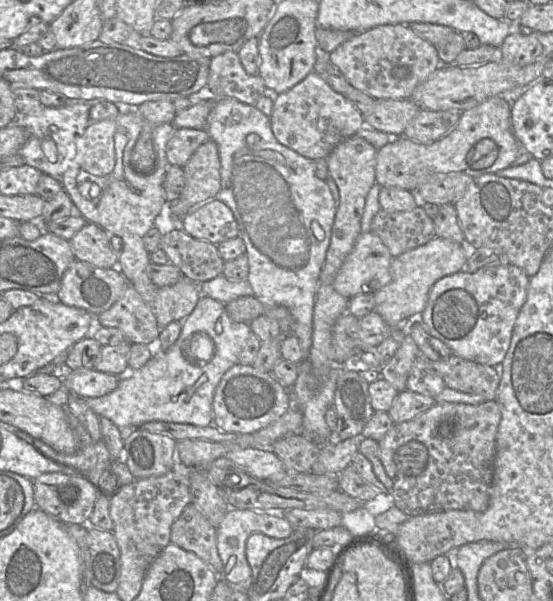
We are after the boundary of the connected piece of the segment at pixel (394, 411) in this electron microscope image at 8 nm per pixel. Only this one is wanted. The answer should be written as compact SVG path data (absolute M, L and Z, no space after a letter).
M409 390L399 392L388 413L394 424L409 421L424 413L435 404L430 395L422 395Z

